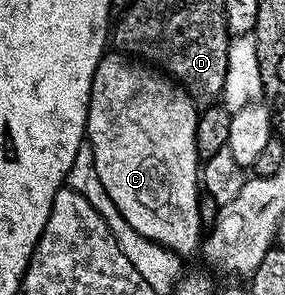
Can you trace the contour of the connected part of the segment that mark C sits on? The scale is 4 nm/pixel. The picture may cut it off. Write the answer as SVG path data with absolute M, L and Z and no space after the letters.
M108 50L101 57L91 82L85 139L93 149L97 177L105 193L109 193L109 201L117 205L121 217L125 217L127 224L139 234L140 238L150 239L152 244L164 247L168 251L184 253L183 251L193 250L194 252L201 243L201 232L199 233L201 162L195 144L201 112L195 108L185 88L180 87L175 80L152 69L146 62L136 61L118 50L115 51Z

